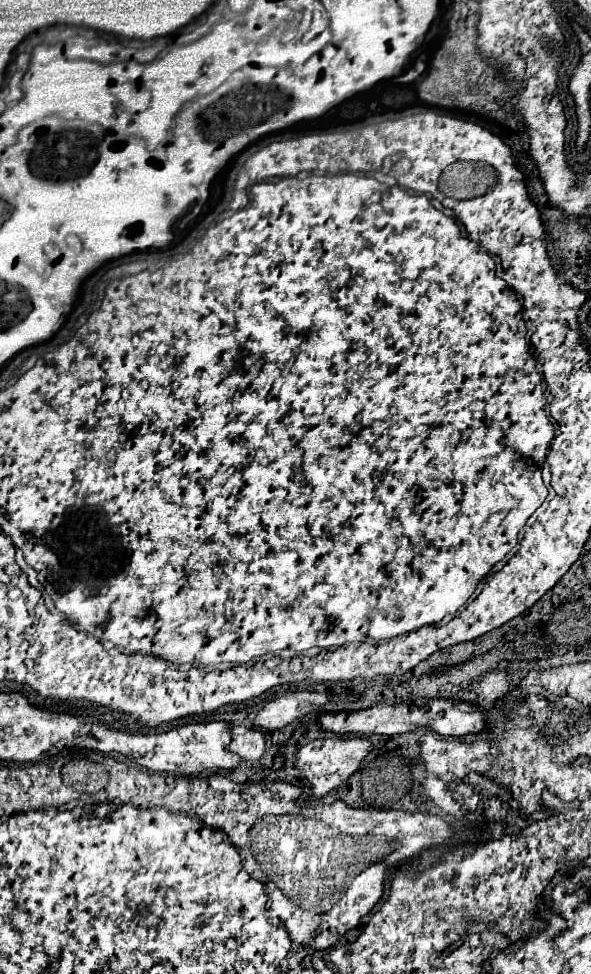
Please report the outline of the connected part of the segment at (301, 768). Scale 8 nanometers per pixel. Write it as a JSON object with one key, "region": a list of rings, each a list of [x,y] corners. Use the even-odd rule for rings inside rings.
{"region":[[[362,737],[352,739],[318,739],[296,753],[296,769],[300,773],[300,779],[310,785],[310,797],[322,797],[340,783],[344,783],[362,763],[362,759],[370,753],[372,745]]]}

